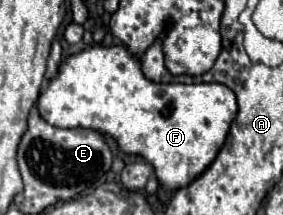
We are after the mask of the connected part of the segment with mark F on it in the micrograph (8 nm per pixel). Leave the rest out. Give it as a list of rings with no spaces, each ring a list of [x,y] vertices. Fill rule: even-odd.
[[[90,46],[60,66],[58,76],[52,78],[38,100],[40,116],[58,128],[92,128],[108,134],[118,142],[118,148],[128,156],[142,156],[154,166],[156,178],[164,190],[178,190],[198,178],[220,152],[230,124],[236,118],[238,106],[234,92],[224,84],[156,84],[144,78],[140,62],[124,50],[124,46],[104,48]]]

